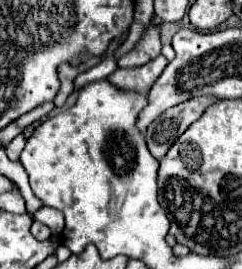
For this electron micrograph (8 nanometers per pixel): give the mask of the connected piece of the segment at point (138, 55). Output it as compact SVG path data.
M158 16L152 18L152 22L148 24L148 28L144 30L142 38L138 40L138 44L134 46L134 50L130 50L128 54L124 54L118 64L122 68L130 68L130 66L142 66L150 60L154 60L160 54L160 24L162 20Z

